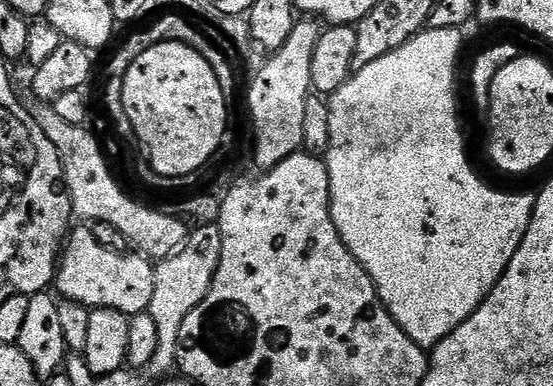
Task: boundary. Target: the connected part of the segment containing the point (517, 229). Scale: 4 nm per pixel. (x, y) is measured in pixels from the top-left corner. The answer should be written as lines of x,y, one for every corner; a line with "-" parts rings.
427,27
418,33
404,46
392,50
392,54
384,54
384,58
376,58
372,66
357,69
350,80
334,95
329,97
330,117
330,149
325,154
326,169
330,175
330,213
332,222
350,253
368,270
368,278
376,286
380,294
380,302
396,318
400,330
412,338
421,348
432,350
441,340
448,338
456,326
460,326
479,308
487,294
500,282
504,270
512,262
512,254
520,250
520,242
524,242
524,234
532,222
535,193
501,192
490,184
485,184
474,173
470,160
466,157
466,140
462,137
462,124
458,121
458,100
454,97
454,71
458,68
458,55
462,52
463,33
457,28
452,30
432,30

